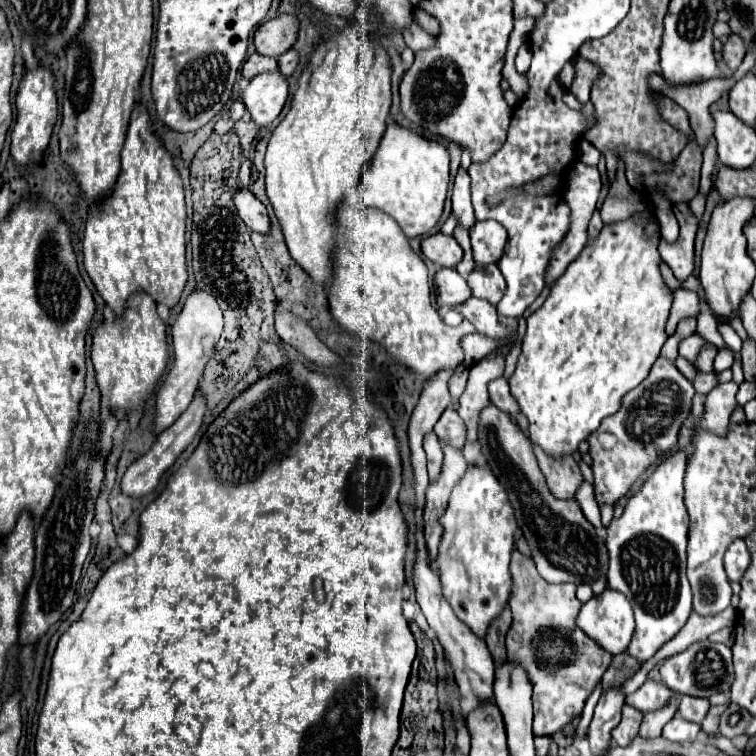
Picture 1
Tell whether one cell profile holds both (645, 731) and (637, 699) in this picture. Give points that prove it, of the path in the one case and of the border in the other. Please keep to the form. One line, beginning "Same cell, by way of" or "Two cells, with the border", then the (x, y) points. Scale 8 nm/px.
Two cells, with the border (643, 715), (656, 712), (656, 710), (664, 709), (665, 707), (668, 707), (670, 705), (671, 701), (676, 699)

